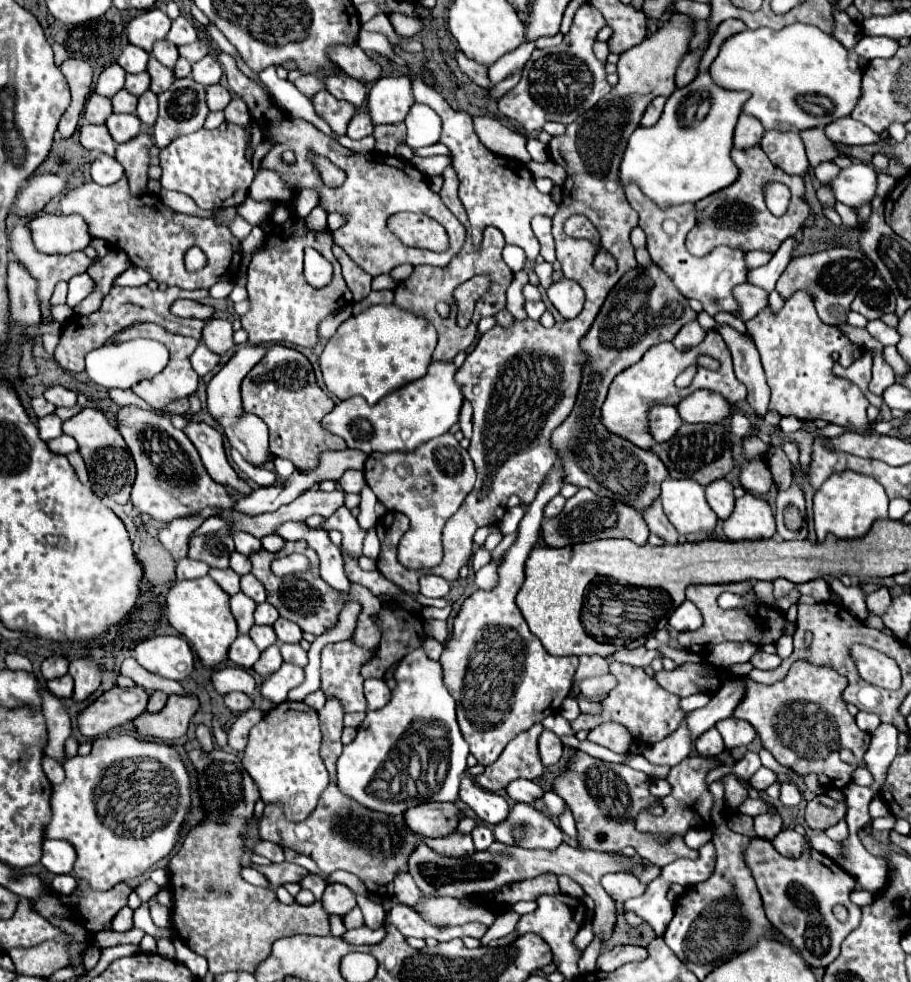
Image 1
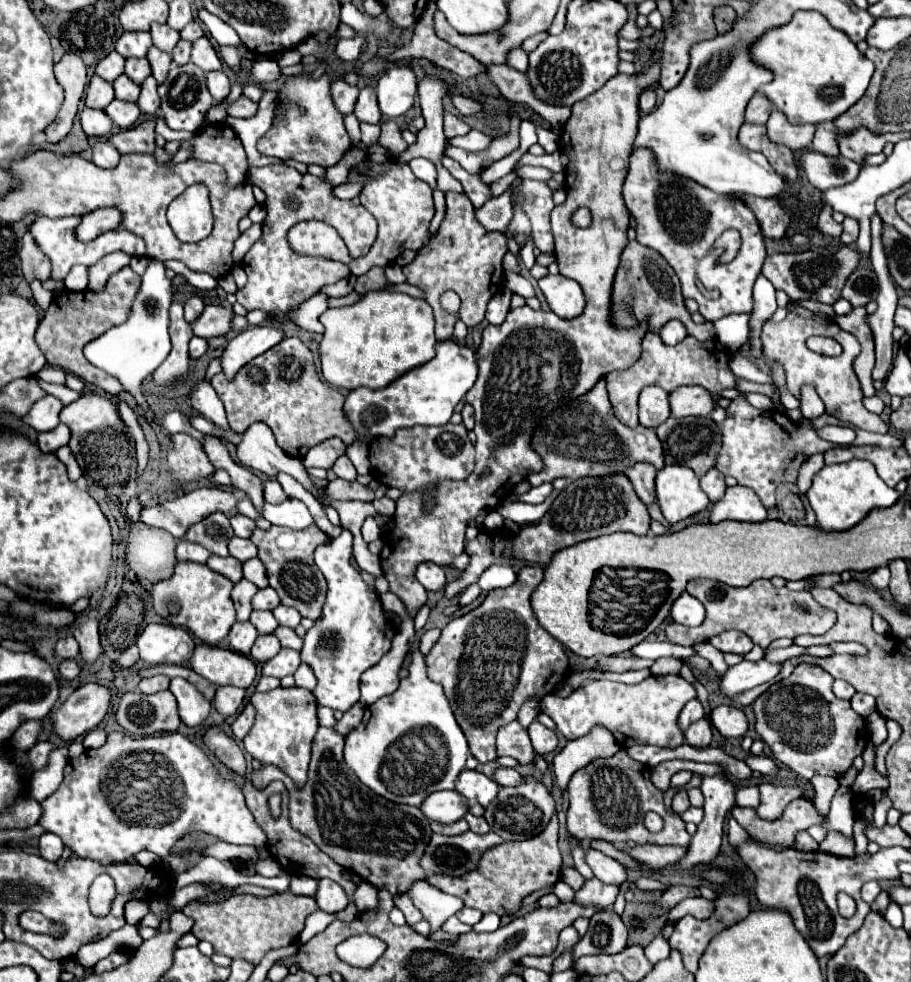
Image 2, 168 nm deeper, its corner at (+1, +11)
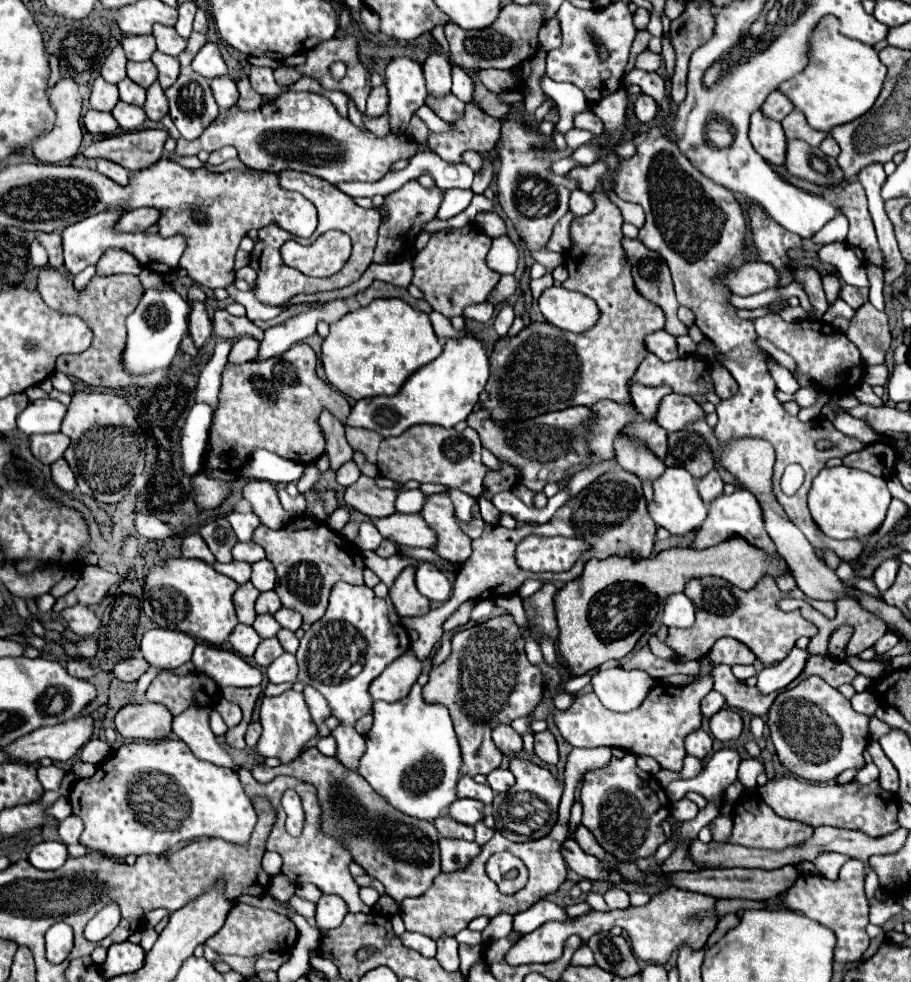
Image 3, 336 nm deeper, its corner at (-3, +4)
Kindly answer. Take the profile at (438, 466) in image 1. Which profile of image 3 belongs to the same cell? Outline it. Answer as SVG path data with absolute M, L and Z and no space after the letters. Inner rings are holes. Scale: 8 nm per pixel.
M416 424L400 436L382 440L378 450L378 470L382 476L400 484L406 484L408 480L444 484L466 490L466 494L478 498L482 492L482 480L488 472L480 460L480 452L482 444L472 428L456 432L454 428L438 428L436 424Z

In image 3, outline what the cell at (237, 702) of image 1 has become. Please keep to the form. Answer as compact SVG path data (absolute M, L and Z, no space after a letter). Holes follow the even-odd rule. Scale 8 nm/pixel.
M218 700L218 704L214 706L214 710L218 710L220 712L220 716L224 718L224 722L232 728L232 726L236 726L236 724L240 724L240 720L242 720L242 710L240 710L240 706L236 706L236 704L232 704L232 702L228 702L228 700Z

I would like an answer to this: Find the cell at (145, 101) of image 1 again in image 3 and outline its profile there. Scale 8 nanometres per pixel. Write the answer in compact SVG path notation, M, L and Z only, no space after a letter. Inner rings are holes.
M154 82L150 88L148 88L148 98L146 98L146 104L144 104L144 112L150 120L158 122L162 120L166 114L168 114L168 100L164 96L164 90L160 88L158 82Z

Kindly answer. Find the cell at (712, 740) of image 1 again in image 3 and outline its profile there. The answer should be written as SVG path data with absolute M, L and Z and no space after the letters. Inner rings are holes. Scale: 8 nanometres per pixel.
M698 728L684 738L684 748L688 754L702 760L706 754L712 752L712 738L702 728Z

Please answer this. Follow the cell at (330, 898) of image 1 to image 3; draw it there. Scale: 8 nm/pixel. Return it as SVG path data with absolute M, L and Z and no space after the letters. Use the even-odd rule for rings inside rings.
M322 894L322 898L316 904L316 926L326 932L332 928L338 928L346 916L346 904L340 896Z

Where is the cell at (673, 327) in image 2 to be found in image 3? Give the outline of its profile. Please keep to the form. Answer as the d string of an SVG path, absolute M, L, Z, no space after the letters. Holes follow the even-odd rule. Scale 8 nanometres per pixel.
M658 330L658 332L652 332L644 338L644 346L650 354L658 356L660 360L668 362L668 360L674 360L678 358L678 346L676 346L676 338L664 330Z

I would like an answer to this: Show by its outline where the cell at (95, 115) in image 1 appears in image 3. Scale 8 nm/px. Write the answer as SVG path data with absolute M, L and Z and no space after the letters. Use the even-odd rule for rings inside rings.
M102 76L94 80L92 94L90 94L90 108L110 112L118 102L118 88L110 82L106 82Z

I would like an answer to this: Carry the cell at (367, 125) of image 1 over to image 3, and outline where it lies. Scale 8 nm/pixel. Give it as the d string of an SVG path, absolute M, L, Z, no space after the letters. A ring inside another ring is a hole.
M376 86L372 88L370 96L368 96L368 108L366 108L366 116L370 118L378 118L388 110L388 92L386 86Z

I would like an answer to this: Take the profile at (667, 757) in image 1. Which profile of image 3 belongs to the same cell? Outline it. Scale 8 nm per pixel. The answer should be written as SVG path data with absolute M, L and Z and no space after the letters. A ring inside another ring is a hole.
M712 690L712 692L702 700L702 714L710 718L710 716L712 716L712 714L716 714L718 710L722 710L722 708L724 708L724 704L726 704L724 696L722 696L720 692Z

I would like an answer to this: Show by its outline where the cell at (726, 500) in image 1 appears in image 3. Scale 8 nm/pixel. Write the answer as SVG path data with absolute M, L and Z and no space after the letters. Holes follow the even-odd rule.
M712 470L712 472L708 472L704 478L700 478L700 480L696 482L696 488L698 488L700 498L708 504L710 500L714 500L716 496L720 496L720 494L722 494L724 482L722 482L720 474L718 474L716 470Z

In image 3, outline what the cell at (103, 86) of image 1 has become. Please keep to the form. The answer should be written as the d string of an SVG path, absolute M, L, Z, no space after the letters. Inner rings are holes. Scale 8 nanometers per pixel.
M116 46L108 58L102 64L102 76L110 82L110 84L118 84L120 80L126 78L126 54L122 50L122 46Z

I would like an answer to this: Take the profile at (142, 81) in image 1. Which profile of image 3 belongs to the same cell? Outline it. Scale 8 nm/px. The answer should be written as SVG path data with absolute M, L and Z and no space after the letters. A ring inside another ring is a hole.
M150 60L148 62L128 62L126 70L128 70L128 78L140 84L142 88L150 88L152 82L156 82L158 78L158 70Z

